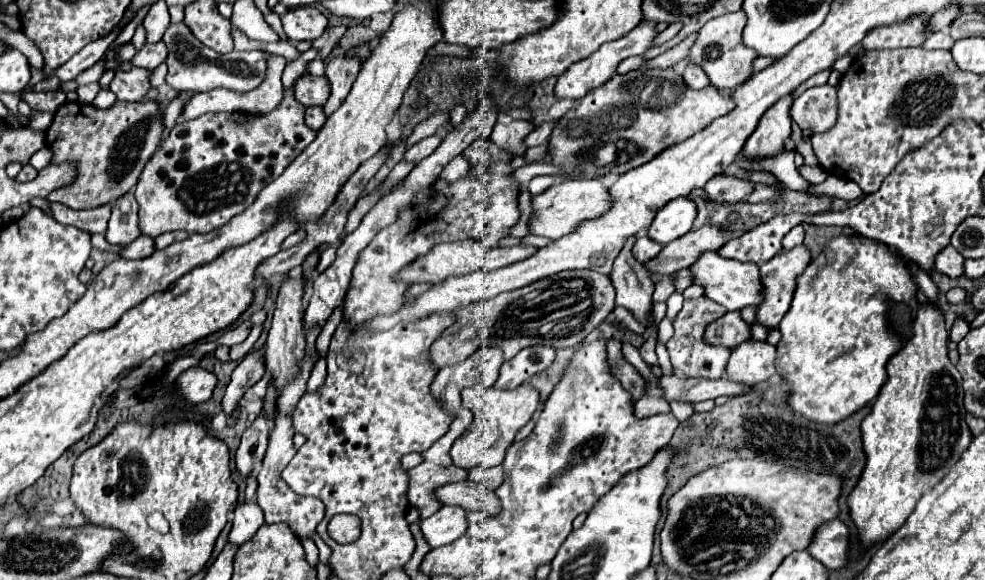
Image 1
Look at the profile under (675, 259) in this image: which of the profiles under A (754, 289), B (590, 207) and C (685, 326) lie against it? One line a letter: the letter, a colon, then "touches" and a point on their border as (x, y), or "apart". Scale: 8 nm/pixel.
A: touches (701, 255)
B: apart
C: apart

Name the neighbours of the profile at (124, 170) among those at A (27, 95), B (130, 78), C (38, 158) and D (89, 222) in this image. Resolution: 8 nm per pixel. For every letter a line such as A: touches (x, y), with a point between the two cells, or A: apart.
A: touches (59, 107)
B: touches (131, 102)
C: touches (50, 150)
D: touches (78, 209)

